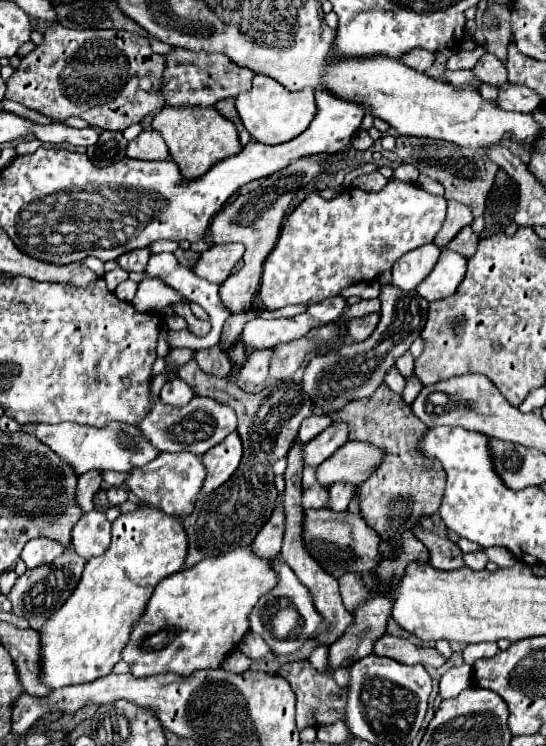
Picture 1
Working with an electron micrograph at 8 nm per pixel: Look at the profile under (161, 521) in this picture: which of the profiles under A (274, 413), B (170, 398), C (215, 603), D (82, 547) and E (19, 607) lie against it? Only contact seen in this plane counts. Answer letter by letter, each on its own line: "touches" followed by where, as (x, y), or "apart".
A: touches (187, 541)
B: apart
C: touches (144, 610)
D: touches (108, 545)
E: touches (68, 597)

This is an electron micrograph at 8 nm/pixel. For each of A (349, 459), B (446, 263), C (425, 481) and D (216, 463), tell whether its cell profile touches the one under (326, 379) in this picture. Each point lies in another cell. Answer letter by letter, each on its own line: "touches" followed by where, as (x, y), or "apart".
A: apart
B: touches (421, 296)
C: touches (355, 400)
D: apart

